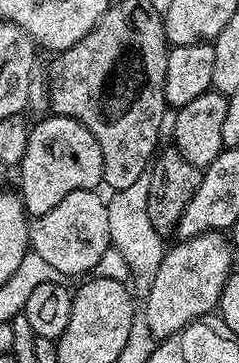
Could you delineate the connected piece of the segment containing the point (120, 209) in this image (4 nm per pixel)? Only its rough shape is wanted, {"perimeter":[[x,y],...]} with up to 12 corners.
{"perimeter":[[150,176],[108,198],[110,246],[131,296],[151,293],[167,250],[150,224]]}

